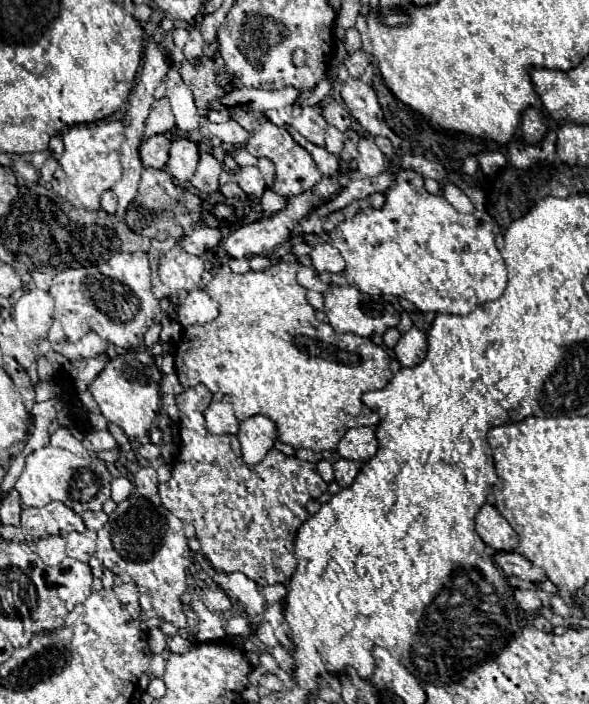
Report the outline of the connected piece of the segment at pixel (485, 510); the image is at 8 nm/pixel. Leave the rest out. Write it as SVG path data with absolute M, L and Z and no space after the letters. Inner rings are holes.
M483 505L475 517L475 527L479 537L497 551L513 551L517 549L517 535L507 519L499 513L495 505Z

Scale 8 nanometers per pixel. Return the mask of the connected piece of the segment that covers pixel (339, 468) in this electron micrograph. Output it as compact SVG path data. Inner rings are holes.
M339 459L337 463L333 463L333 471L335 471L337 485L341 489L343 487L349 487L353 483L353 479L357 477L361 465L363 465L361 461L349 461L349 459Z

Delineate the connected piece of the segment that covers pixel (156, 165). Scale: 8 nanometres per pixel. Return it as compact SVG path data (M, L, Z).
M153 135L153 137L149 137L141 145L141 149L139 149L139 155L141 155L143 165L153 167L153 169L163 169L167 165L169 143L171 141L169 141L167 135Z

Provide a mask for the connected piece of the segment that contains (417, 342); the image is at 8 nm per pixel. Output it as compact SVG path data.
M409 329L395 345L395 359L401 363L401 367L413 367L419 365L425 359L427 341L425 335L419 329Z

